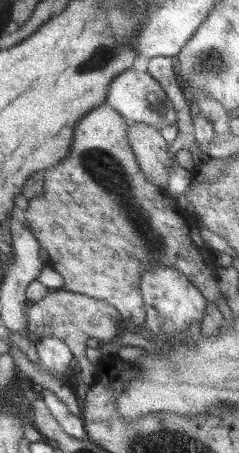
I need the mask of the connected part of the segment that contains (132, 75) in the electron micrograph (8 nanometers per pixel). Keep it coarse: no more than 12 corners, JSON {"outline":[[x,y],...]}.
{"outline":[[148,71],[113,78],[105,103],[158,131],[177,112]]}

